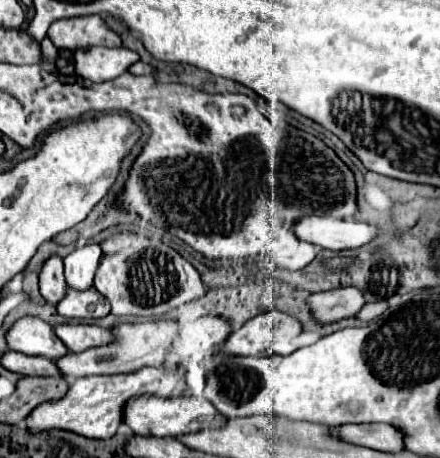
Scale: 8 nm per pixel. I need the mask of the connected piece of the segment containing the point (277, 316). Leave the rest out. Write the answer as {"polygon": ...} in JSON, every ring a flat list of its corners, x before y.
{"polygon":[[271,309,267,313,261,313,253,319,249,319,243,327,235,329,229,339,223,341,223,345,217,347,215,353,219,355,239,355,239,357,267,357,271,353,277,353,277,355,289,355,295,351,295,345,293,345,293,339,301,333,301,323,287,315,287,313,281,313,277,309]]}

